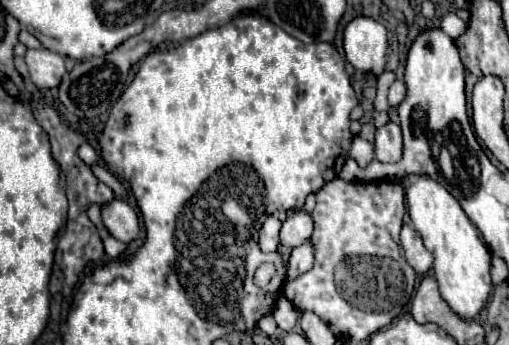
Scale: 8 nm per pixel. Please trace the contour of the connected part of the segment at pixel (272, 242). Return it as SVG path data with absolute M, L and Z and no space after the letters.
M269 216L261 230L259 230L259 248L263 252L275 252L277 246L279 246L279 228L281 228L281 222L275 218L275 216Z

